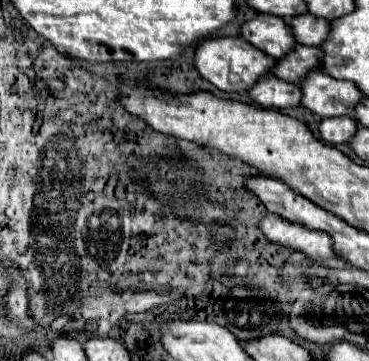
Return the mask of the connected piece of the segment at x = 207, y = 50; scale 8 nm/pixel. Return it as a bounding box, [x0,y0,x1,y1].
[193,37,275,91]

